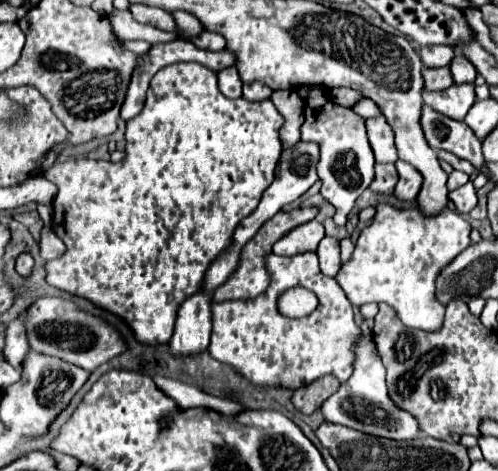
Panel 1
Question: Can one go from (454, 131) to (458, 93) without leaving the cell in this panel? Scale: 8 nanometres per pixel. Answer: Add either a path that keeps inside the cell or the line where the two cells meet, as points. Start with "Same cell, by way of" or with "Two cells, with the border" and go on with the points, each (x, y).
Two cells, with the border (424, 103), (431, 106), (433, 110), (453, 118), (453, 120), (464, 121)

